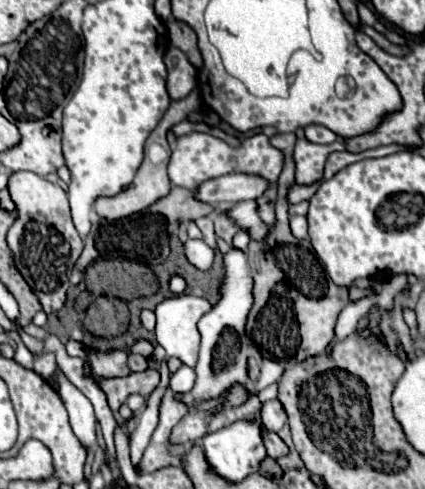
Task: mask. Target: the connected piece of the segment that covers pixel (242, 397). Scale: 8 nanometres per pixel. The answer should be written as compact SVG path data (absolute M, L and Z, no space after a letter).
M237 386L237 390L233 390L233 394L229 394L229 398L225 398L225 404L233 404L233 406L241 406L243 402L247 402L249 394L245 392L243 386Z

